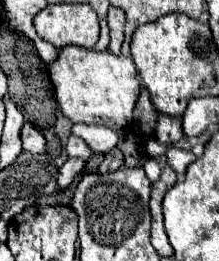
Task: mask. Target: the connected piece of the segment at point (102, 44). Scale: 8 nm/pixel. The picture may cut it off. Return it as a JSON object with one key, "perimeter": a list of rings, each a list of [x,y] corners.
{"perimeter":[[[102,19],[102,21],[100,21],[100,37],[98,42],[94,46],[94,50],[96,51],[107,50],[109,41],[110,41],[110,37],[109,37],[109,28],[107,25],[107,21],[106,19]]]}

